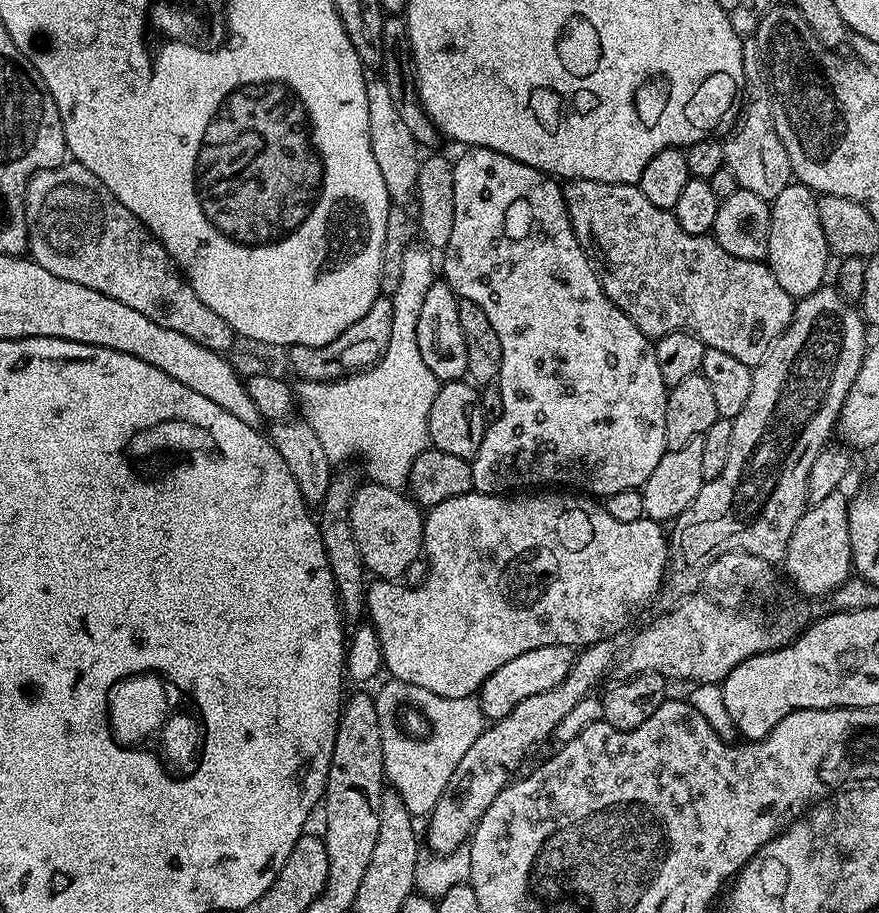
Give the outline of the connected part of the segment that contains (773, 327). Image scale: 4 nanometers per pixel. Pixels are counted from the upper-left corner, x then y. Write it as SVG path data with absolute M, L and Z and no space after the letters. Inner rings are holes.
M570 180L563 185L563 190L572 229L596 269L596 277L600 279L600 285L606 298L610 298L610 302L614 302L614 306L618 306L618 310L622 310L622 314L626 314L626 318L630 318L630 322L634 322L634 326L638 326L638 330L642 330L644 336L659 338L671 332L693 332L703 342L705 348L723 350L733 358L738 358L738 362L742 362L750 369L764 361L764 355L772 349L772 343L780 337L791 322L794 307L794 297L786 294L786 290L782 290L782 286L778 286L778 278L774 278L767 263L734 258L734 254L726 254L726 250L722 250L722 246L718 246L718 242L711 235L686 234L686 230L682 230L682 226L678 226L675 215L669 209L654 206L654 202L649 202L646 199L646 194L642 194L642 190L635 183L611 184L601 180Z

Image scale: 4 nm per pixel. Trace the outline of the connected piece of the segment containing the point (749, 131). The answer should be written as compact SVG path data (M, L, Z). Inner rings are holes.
M767 95L756 96L744 108L740 116L740 129L729 140L723 141L724 167L732 173L739 187L750 190L750 194L758 194L758 198L771 201L794 177L790 158L786 154L786 146L782 146L782 138L778 138L778 130L772 117L772 101Z

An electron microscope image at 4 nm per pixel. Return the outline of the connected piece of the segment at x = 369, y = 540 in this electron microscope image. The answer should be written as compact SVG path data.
M364 482L357 487L350 502L350 526L354 530L354 542L358 542L358 554L362 554L362 562L373 577L399 581L403 577L400 575L416 559L421 559L424 517L421 505L403 491L375 482Z

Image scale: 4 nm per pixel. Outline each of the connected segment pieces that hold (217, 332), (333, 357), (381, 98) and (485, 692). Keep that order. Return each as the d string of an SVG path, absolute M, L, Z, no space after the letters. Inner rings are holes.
M65 162L58 165L57 168L43 168L41 172L35 172L28 179L28 185L24 191L24 221L28 224L28 252L31 259L35 260L38 266L42 266L42 270L50 270L50 274L54 274L66 282L78 282L78 286L98 290L98 294L106 294L106 298L114 298L118 302L122 302L122 306L131 306L133 310L138 310L138 314L146 314L146 318L150 318L150 322L158 322L158 326L166 326L166 330L178 330L178 334L186 334L186 338L190 338L190 342L198 342L198 346L206 346L221 354L229 351L227 348L231 346L232 340L234 341L234 333L226 322L226 318L218 318L218 314L214 314L214 310L210 310L210 306L206 306L202 302L202 298L198 298L198 294L194 294L194 290L184 279L171 256L161 246L160 241L154 239L152 231L137 216L130 214L130 210L126 210L126 206L122 206L122 202L118 202L118 198L114 198L114 194L110 194L110 190L106 190L106 186L102 186L99 178L90 170L86 170L86 166L75 162Z
M381 294L376 297L374 306L350 330L338 334L334 342L326 346L302 346L293 344L287 349L288 364L302 380L338 380L346 376L363 372L377 364L390 342L390 322L394 322L394 306L389 297Z
M383 78L368 80L366 106L370 110L370 150L374 150L382 182L386 182L388 199L396 206L411 205L422 156L421 153L416 153L418 145L414 134L410 134L406 122L402 122L402 114L398 114L398 106L394 106L394 98L390 98L390 90Z
M565 644L554 646L538 646L538 650L526 650L526 654L518 654L518 658L510 658L510 662L498 666L490 678L481 686L478 699L482 706L485 721L495 722L506 718L522 698L530 698L530 694L546 694L546 690L554 690L570 674L576 661L577 649Z

